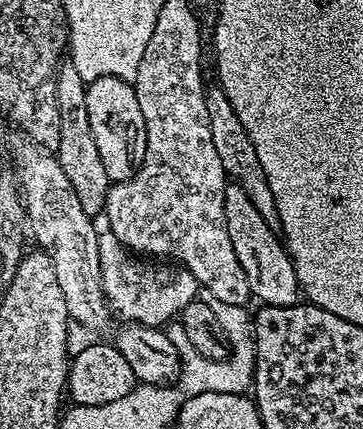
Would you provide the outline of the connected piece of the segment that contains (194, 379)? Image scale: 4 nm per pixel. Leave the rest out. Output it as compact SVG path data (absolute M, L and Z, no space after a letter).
M205 294L203 301L211 308L211 312L215 312L215 316L219 316L219 324L225 334L229 355L218 360L195 352L191 340L187 340L187 332L183 332L180 321L170 321L167 326L167 333L171 344L175 344L177 354L181 357L179 389L185 396L202 394L203 392L246 393L253 385L253 367L257 364L257 343L253 337L250 311L244 306L223 304L223 300L215 300L215 296L210 294Z

